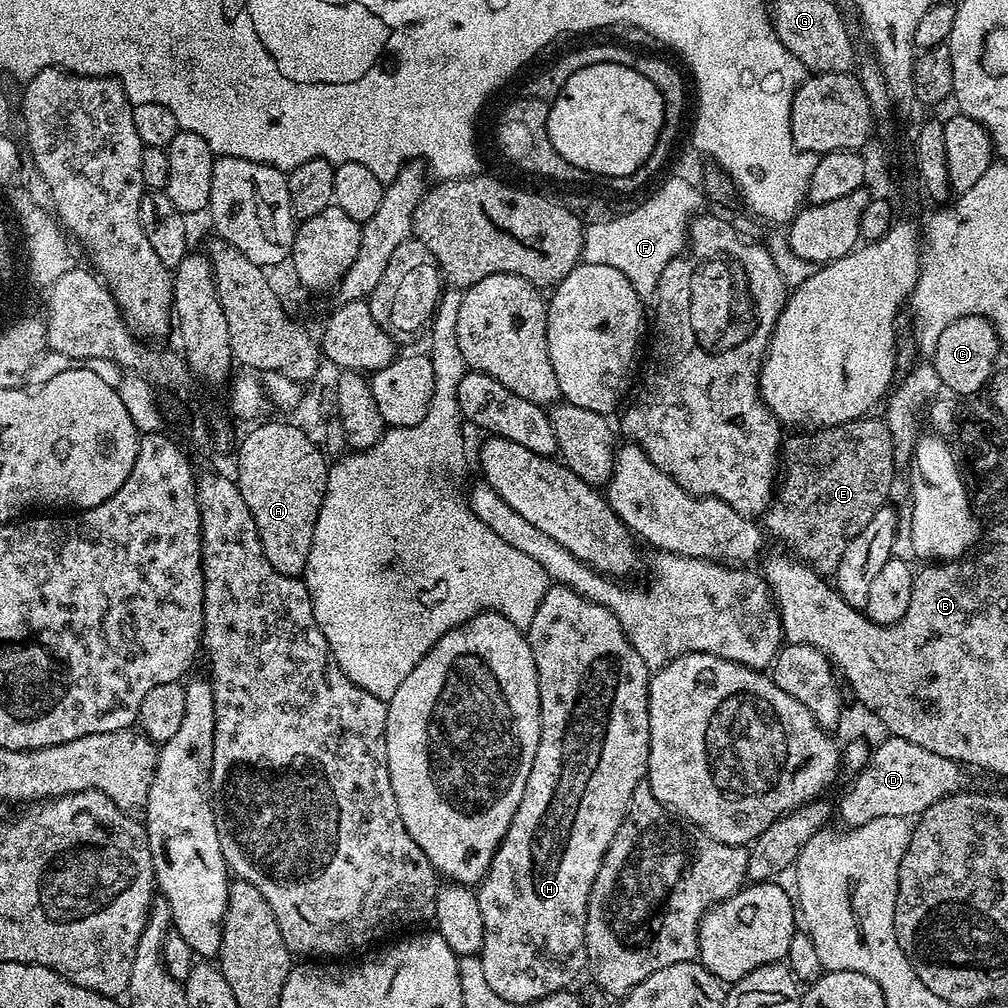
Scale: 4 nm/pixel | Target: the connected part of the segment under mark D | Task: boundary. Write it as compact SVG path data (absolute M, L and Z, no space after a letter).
M889 735L888 740L881 742L877 748L871 749L866 766L861 772L855 773L852 789L845 794L838 804L838 816L840 812L841 825L855 826L865 824L879 816L902 816L905 818L919 817L934 802L938 802L944 796L950 796L953 792L961 791L965 787L965 769L950 758L942 758L942 754L934 754L914 742L906 742L906 738L898 738Z

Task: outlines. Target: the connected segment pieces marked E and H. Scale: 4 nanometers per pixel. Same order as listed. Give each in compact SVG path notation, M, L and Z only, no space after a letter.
M861 418L835 424L829 428L804 430L783 441L782 475L778 480L772 502L762 514L762 524L769 533L789 544L795 555L821 576L831 577L842 562L842 550L850 546L854 534L866 527L866 522L889 503L891 479L898 473L894 460L894 442L885 421L878 418Z
M553 583L546 590L538 610L534 610L534 618L526 629L526 635L530 650L534 654L534 666L538 674L540 691L538 750L534 754L534 766L530 766L530 778L526 778L526 790L522 790L522 802L518 802L518 810L506 834L500 839L500 845L492 855L488 873L480 881L476 892L478 910L482 910L482 930L484 931L482 950L478 955L482 962L482 971L486 973L486 982L490 982L494 994L518 1006L530 1006L538 998L546 998L546 994L571 989L576 975L585 971L588 962L584 941L588 895L593 888L594 878L601 868L601 859L605 856L614 834L617 833L618 826L625 818L629 802L632 801L634 787L645 783L650 750L650 714L648 713L650 669L646 666L646 662L642 662L642 658L638 658L638 650L634 650L634 646L620 628L618 618L614 618L609 608L593 600L587 600L584 596L578 595L573 588L567 588L565 584Z

